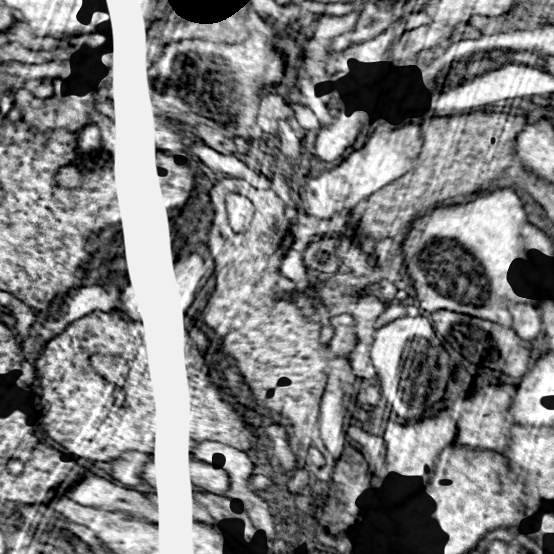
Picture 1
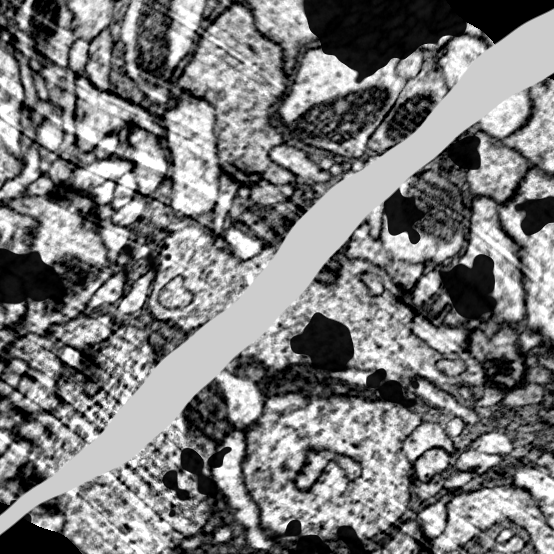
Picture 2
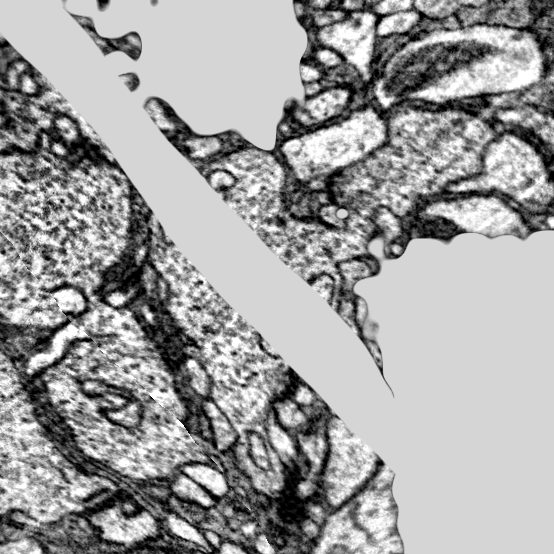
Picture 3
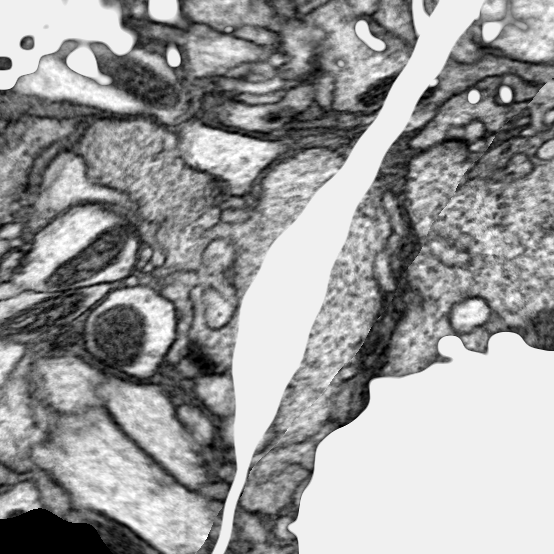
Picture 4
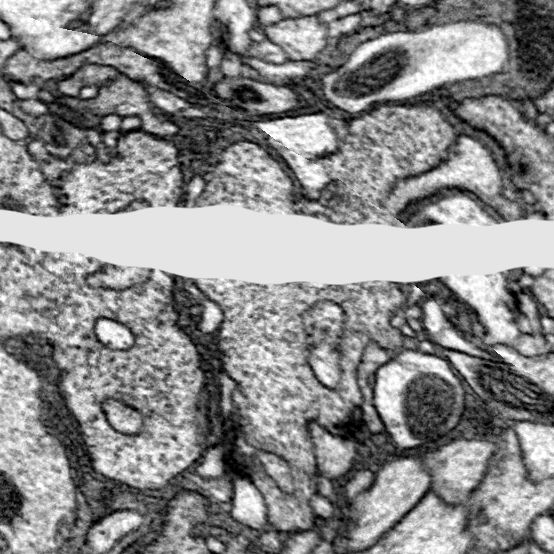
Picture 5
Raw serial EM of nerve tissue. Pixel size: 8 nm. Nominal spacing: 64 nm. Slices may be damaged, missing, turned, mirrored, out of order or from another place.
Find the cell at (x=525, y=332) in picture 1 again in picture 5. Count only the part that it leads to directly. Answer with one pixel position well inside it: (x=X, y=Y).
(x=530, y=345)

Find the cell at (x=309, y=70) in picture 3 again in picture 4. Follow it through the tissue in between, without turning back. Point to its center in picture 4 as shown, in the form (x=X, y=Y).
(x=238, y=85)

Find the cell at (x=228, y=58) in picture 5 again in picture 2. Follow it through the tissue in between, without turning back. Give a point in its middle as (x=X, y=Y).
(x=126, y=215)

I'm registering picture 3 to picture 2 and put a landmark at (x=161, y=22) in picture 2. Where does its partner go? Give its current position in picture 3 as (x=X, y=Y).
(x=452, y=65)

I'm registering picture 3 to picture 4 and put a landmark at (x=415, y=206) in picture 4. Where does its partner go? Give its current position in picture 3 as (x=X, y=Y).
(x=125, y=225)

